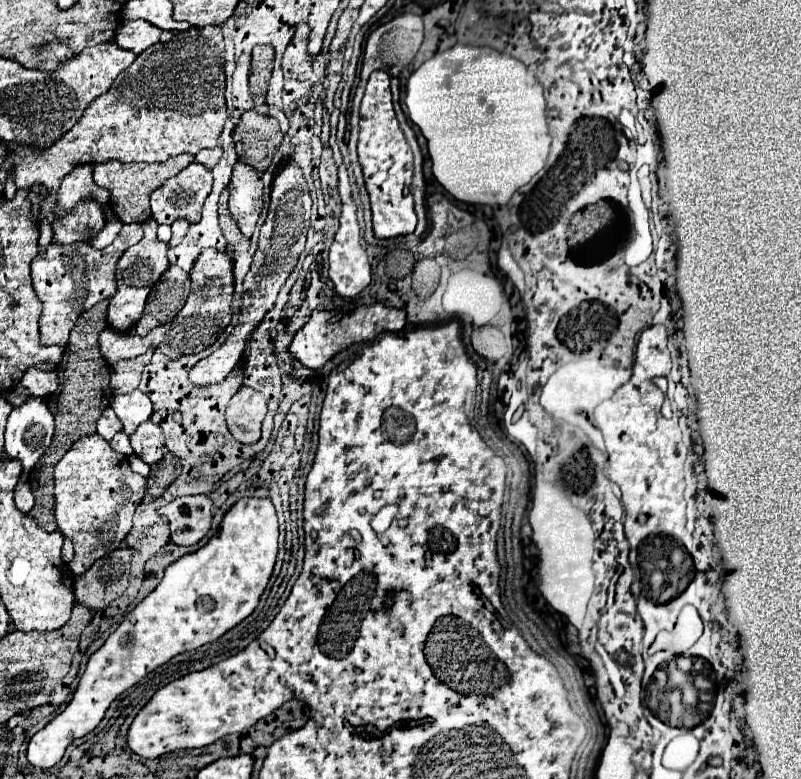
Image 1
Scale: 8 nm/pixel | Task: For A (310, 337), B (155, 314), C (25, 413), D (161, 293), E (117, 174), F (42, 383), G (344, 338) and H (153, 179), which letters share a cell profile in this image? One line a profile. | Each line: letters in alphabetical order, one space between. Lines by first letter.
A G
B D
C
E H
F

